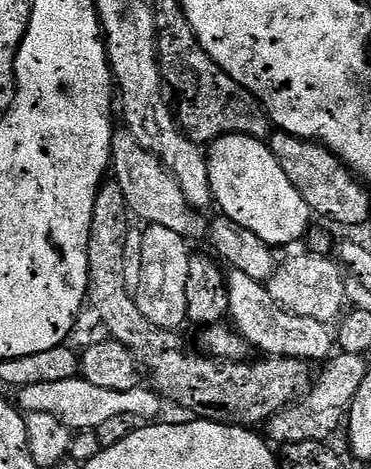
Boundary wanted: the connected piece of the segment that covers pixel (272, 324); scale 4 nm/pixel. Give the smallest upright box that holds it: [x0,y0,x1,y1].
[227,271,334,363]

